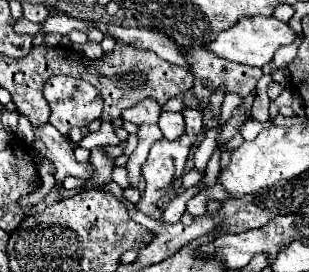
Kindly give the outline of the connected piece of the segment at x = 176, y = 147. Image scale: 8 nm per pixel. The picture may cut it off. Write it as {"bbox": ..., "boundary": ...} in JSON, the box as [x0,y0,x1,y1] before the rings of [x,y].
{"bbox":[136,134,196,220],"boundary":[[[182,134],[178,140],[158,140],[150,148],[150,156],[144,164],[144,180],[146,180],[146,190],[144,198],[138,200],[136,210],[158,220],[160,218],[160,208],[158,200],[172,190],[172,184],[178,176],[184,172],[186,158],[190,154],[192,144],[196,142],[194,136]]]}

